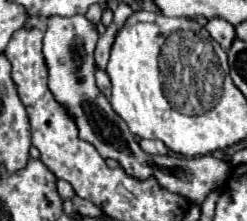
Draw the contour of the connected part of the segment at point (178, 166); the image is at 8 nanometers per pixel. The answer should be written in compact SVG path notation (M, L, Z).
M52 16L46 20L46 36L44 36L44 58L48 64L48 88L54 98L66 104L68 112L76 118L82 140L94 144L104 158L114 158L118 164L130 172L130 176L146 178L158 176L158 182L170 190L186 196L192 204L202 204L206 194L224 184L228 178L230 166L214 156L198 156L184 158L176 154L168 156L150 156L138 148L138 142L130 134L126 122L110 108L110 100L98 90L94 82L94 46L98 40L98 30L86 20L86 16L60 18Z

